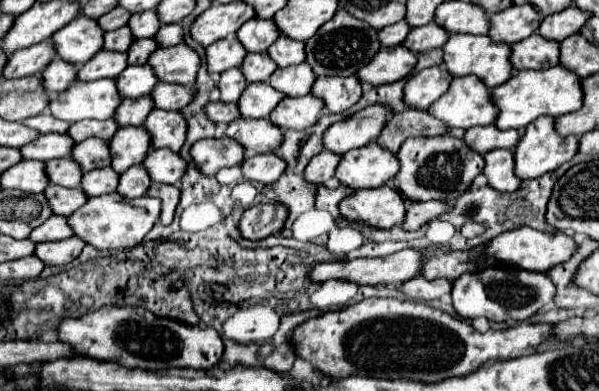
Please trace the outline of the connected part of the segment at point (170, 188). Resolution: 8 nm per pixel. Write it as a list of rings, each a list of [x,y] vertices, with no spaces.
[[[152,183],[146,191],[148,197],[158,197],[162,201],[162,213],[160,213],[160,223],[170,225],[174,217],[174,209],[180,201],[180,189],[176,185],[162,185],[162,183]]]

